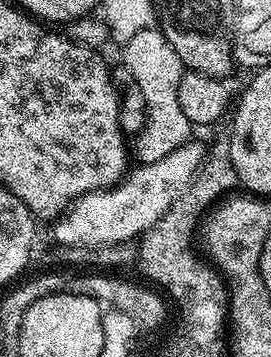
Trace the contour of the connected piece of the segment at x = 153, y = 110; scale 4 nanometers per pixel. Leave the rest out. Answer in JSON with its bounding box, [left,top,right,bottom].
[120,26,191,164]

